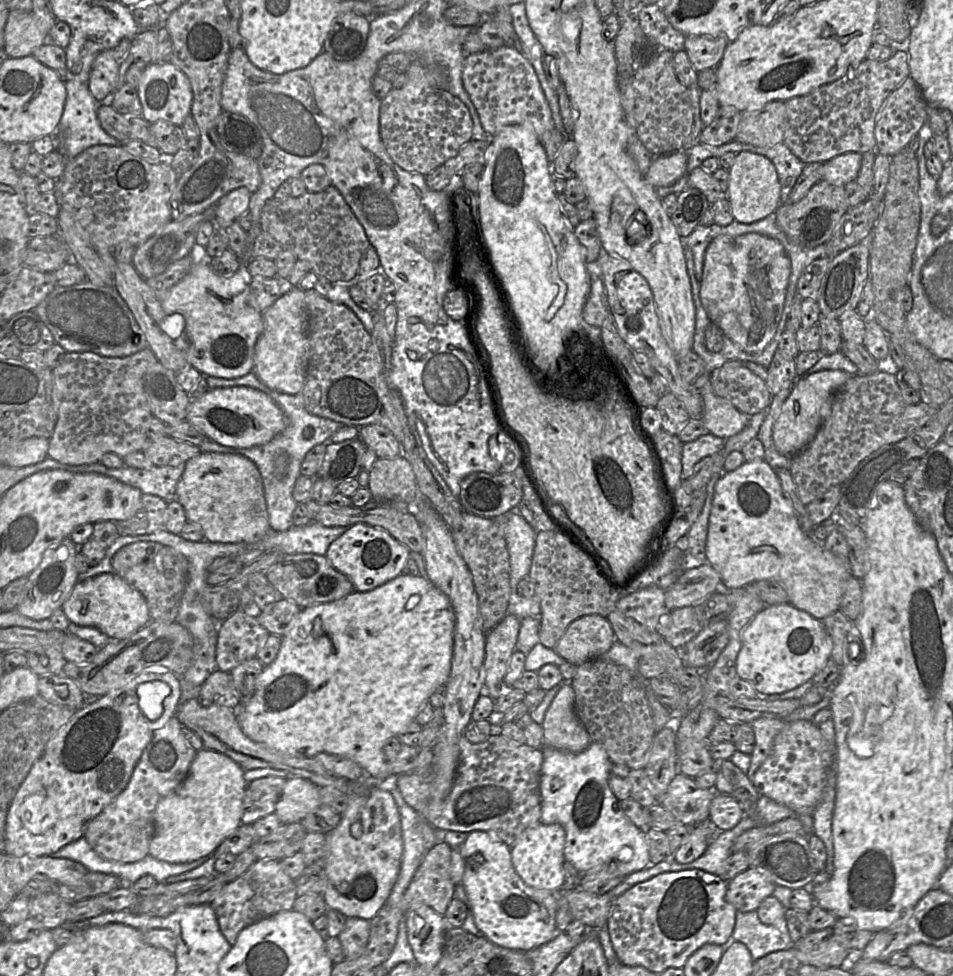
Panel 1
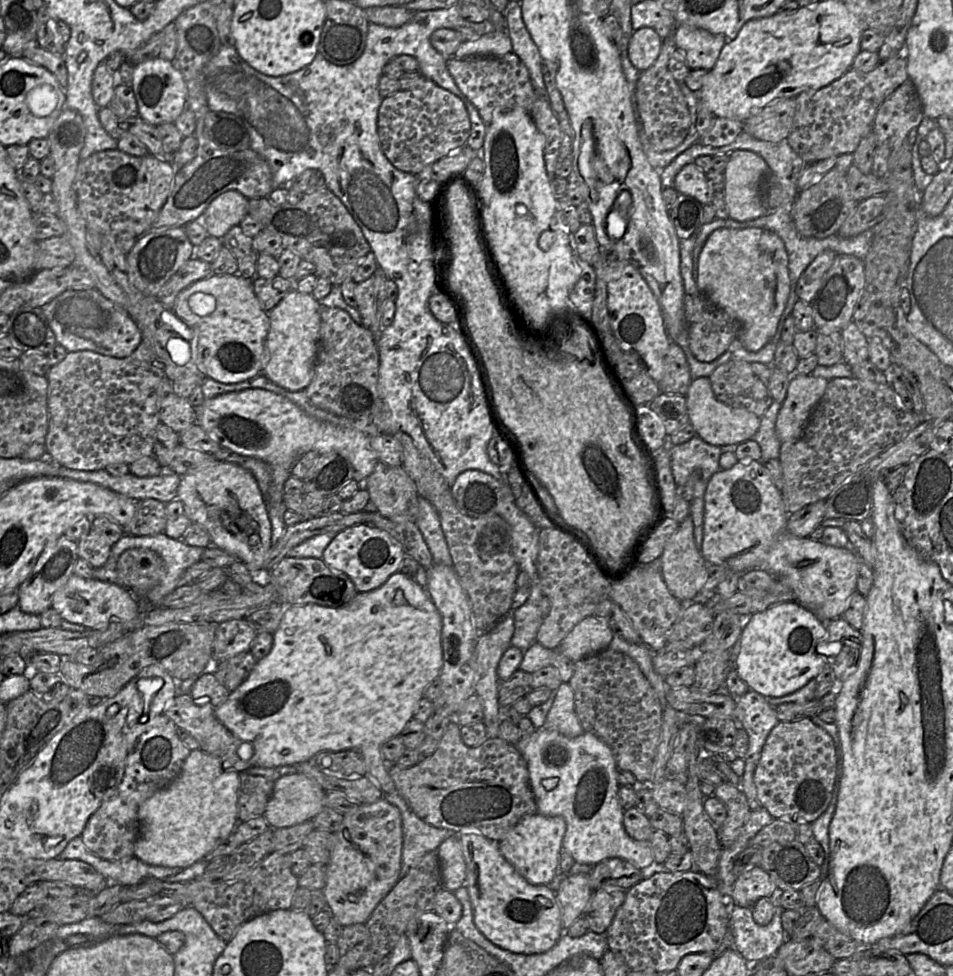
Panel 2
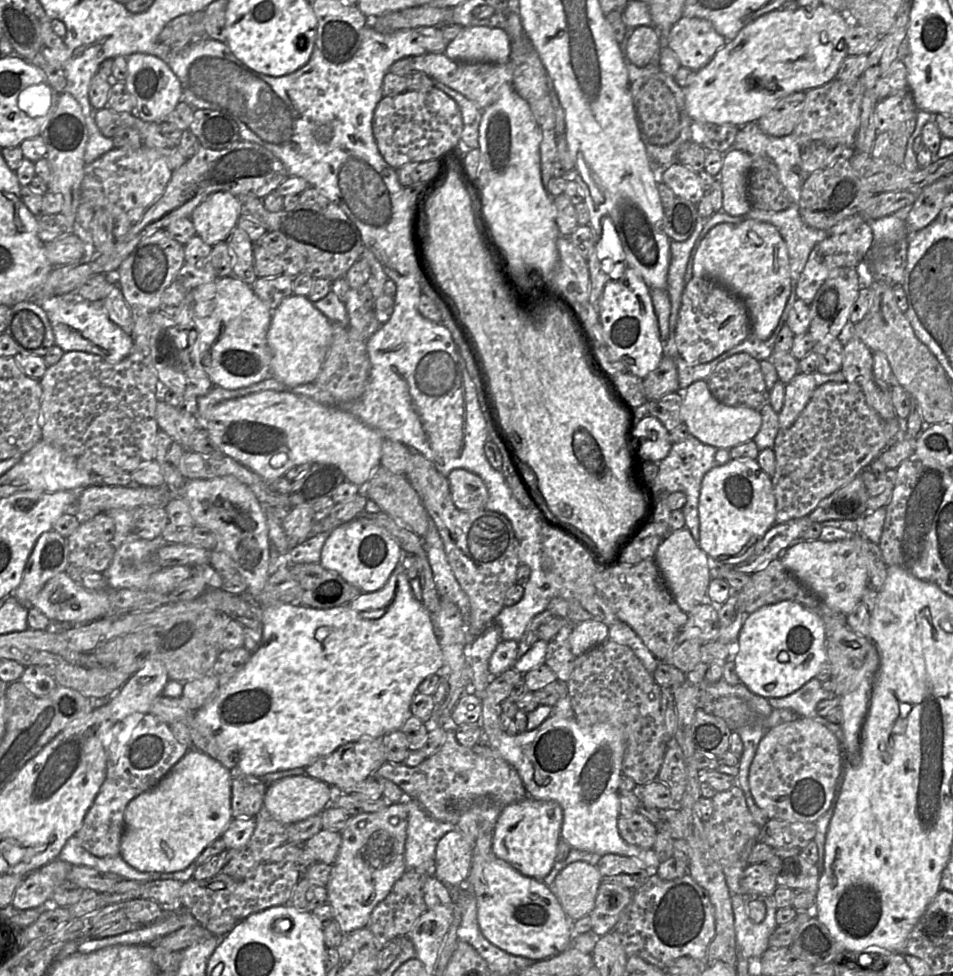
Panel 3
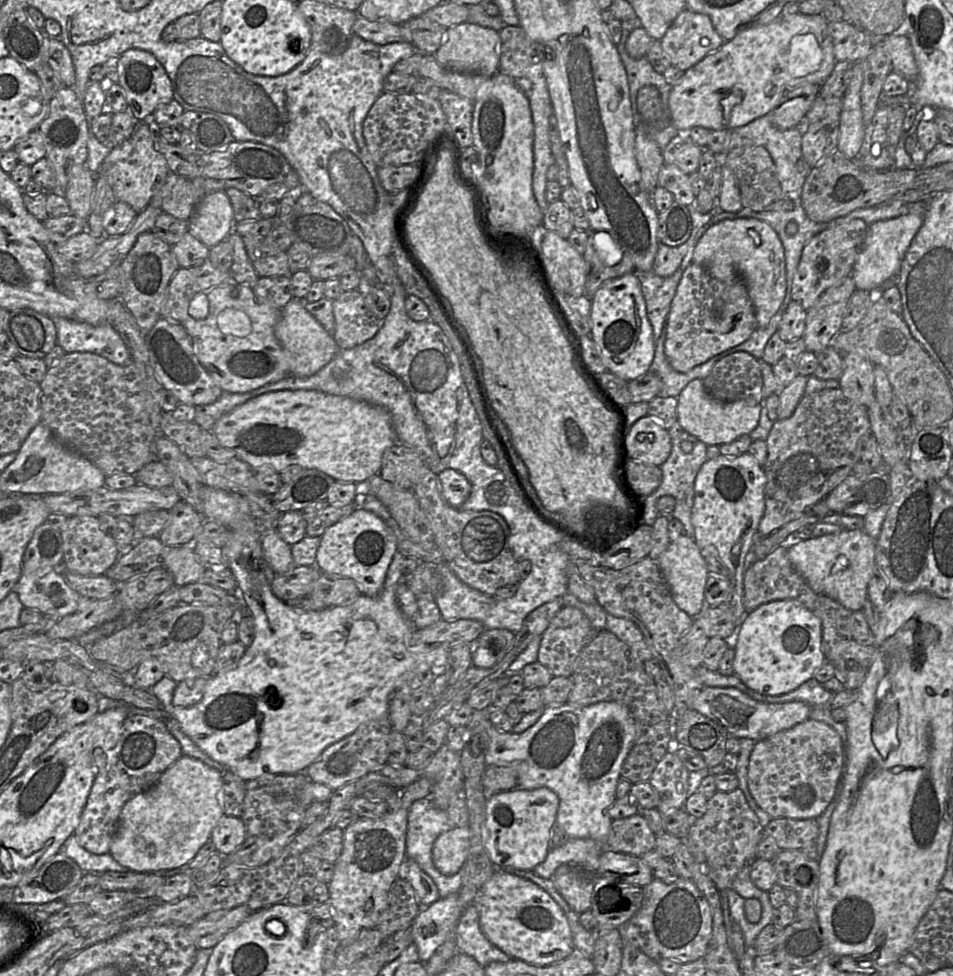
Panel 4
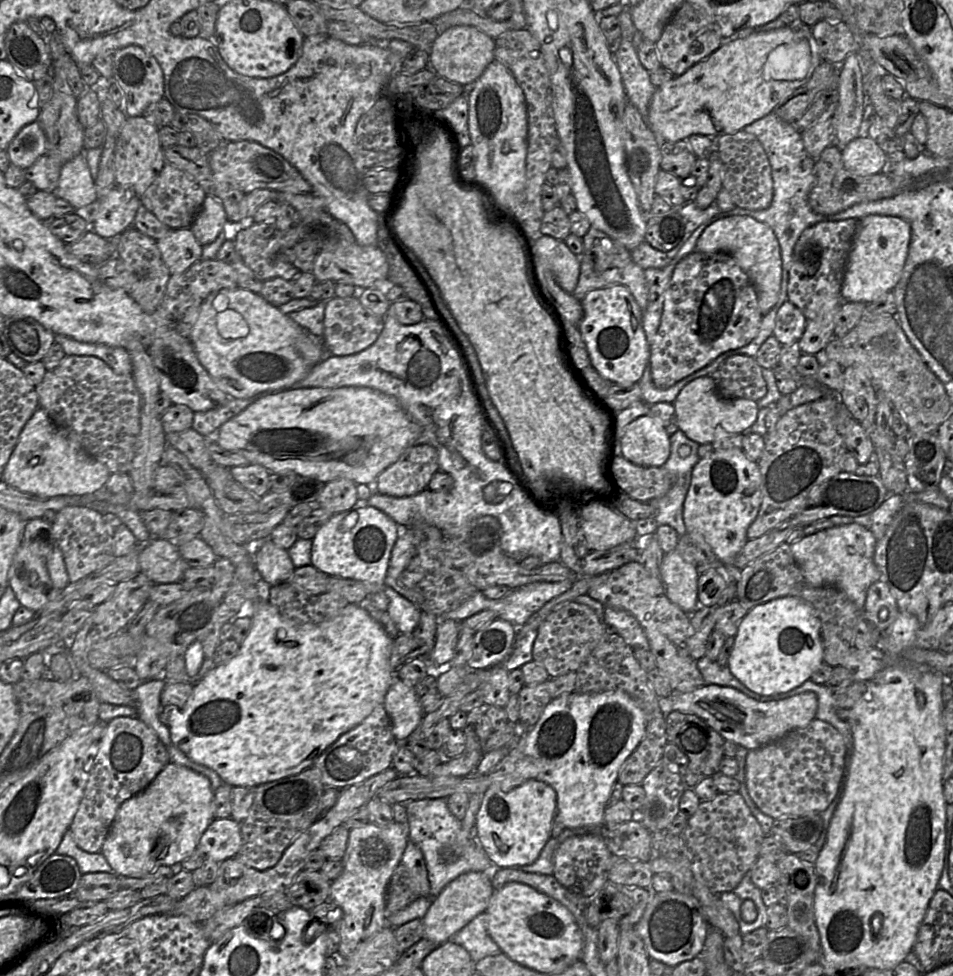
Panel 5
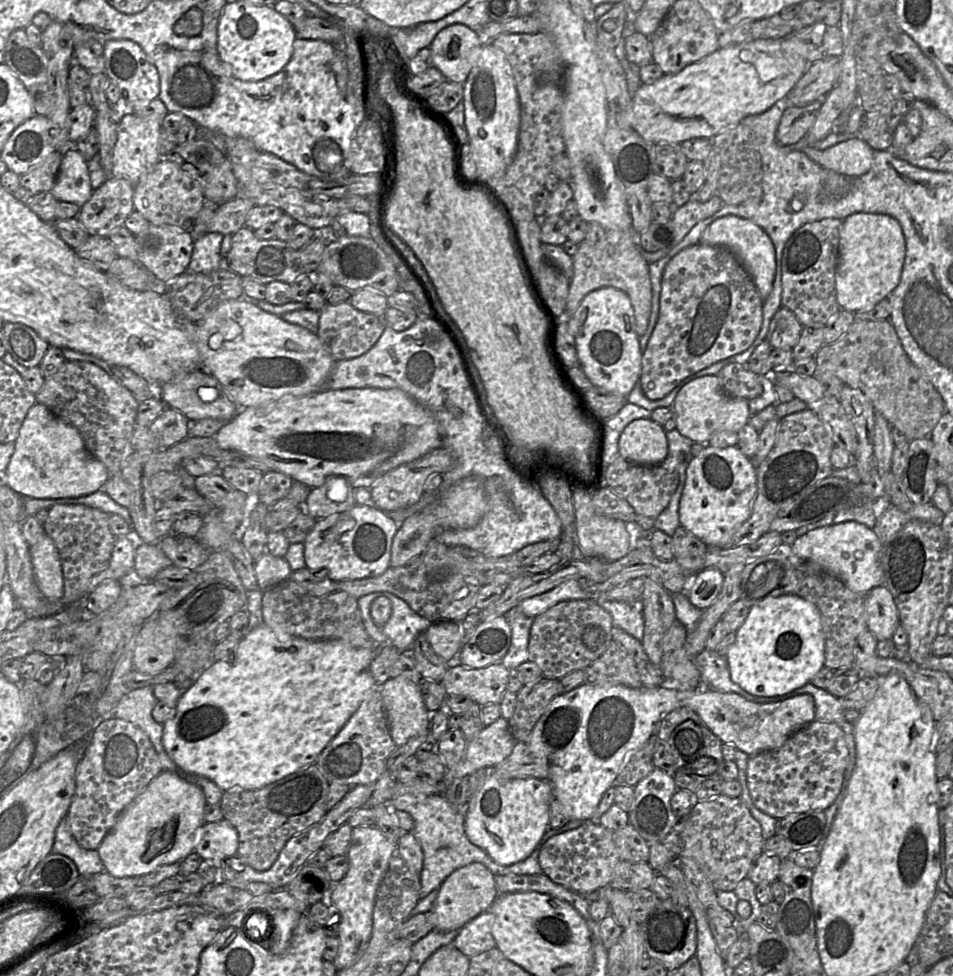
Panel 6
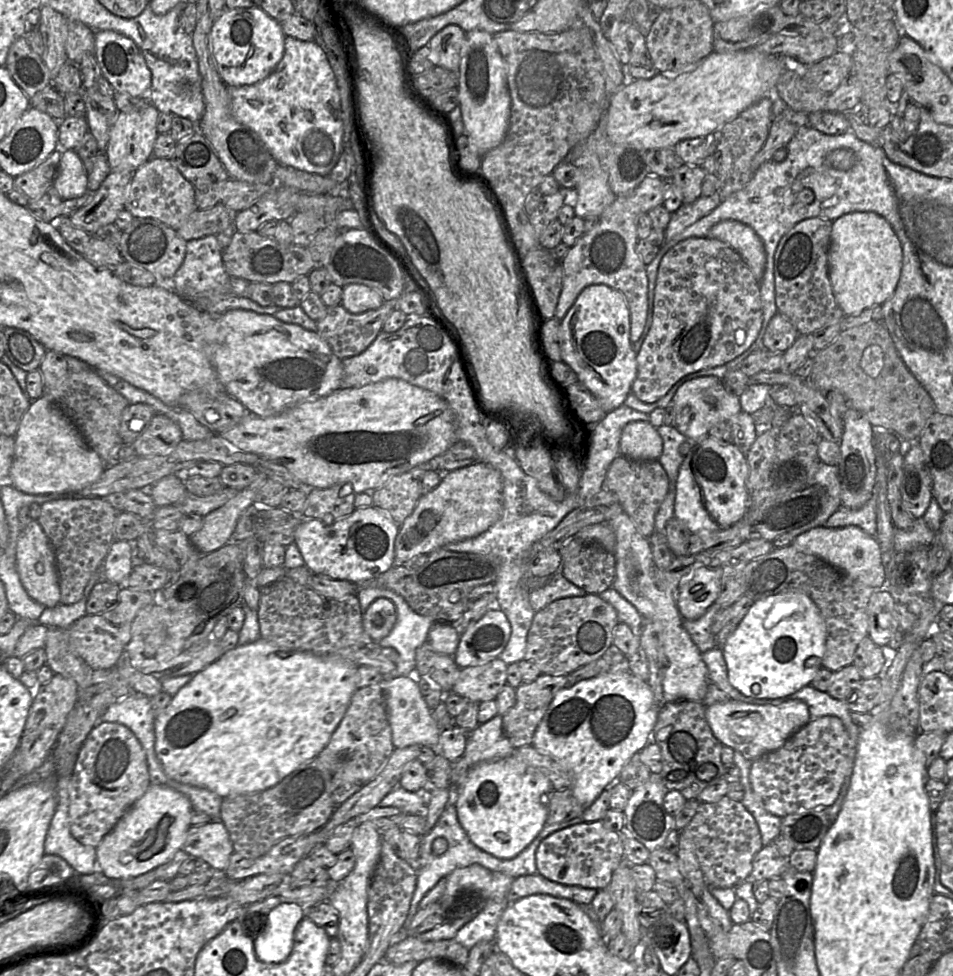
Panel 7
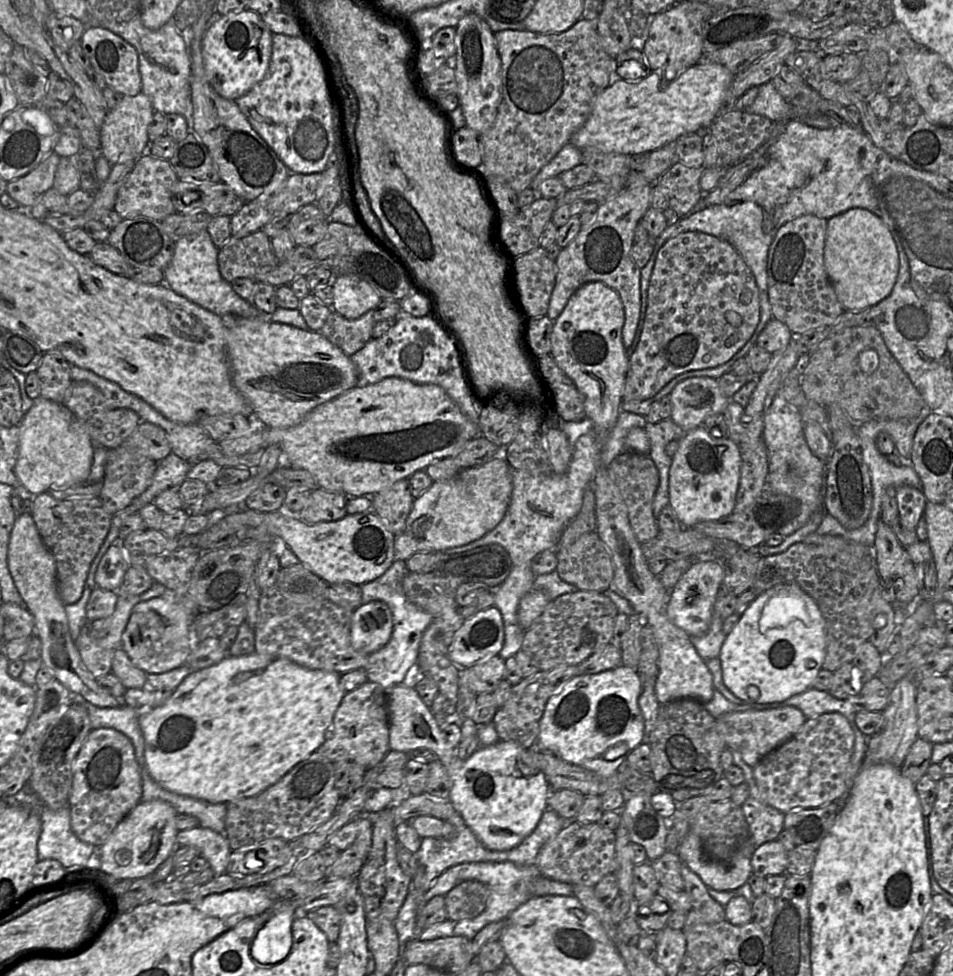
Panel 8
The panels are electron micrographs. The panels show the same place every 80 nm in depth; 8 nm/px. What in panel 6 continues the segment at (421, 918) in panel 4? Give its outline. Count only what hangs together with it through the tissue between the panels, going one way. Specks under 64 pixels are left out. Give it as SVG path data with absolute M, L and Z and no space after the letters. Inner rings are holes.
M478 862L454 870L438 889L438 896L431 909L431 924L433 930L443 932L459 931L470 920L488 910L497 897L493 873Z

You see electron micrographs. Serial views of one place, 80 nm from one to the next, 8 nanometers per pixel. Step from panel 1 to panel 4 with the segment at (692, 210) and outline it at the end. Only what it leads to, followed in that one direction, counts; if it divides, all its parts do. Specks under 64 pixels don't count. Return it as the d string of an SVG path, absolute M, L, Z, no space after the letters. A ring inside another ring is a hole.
M673 202L670 208L659 213L658 239L660 244L675 247L684 244L692 230L688 206Z

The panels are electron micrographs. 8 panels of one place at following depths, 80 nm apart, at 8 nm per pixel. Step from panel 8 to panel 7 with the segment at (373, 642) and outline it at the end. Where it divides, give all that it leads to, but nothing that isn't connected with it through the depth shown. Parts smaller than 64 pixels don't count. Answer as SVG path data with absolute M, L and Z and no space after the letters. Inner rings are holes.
M378 598L373 601L362 616L364 631L377 642L390 633L395 622L395 606L386 598Z

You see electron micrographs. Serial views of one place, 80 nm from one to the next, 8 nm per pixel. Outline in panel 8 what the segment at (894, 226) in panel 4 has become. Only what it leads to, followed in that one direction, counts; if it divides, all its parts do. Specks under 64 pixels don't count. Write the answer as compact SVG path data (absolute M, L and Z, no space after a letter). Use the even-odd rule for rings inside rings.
M851 208L827 220L824 266L845 311L870 309L888 297L896 283L899 256L894 237L876 214Z

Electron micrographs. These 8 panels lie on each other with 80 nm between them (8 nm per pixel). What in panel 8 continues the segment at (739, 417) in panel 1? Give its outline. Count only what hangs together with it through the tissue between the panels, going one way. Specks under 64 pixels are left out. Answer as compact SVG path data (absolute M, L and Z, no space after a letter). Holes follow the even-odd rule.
M692 377L681 381L669 395L672 403L671 419L684 431L703 425L706 418L724 412L731 399L721 390L718 381L710 377Z

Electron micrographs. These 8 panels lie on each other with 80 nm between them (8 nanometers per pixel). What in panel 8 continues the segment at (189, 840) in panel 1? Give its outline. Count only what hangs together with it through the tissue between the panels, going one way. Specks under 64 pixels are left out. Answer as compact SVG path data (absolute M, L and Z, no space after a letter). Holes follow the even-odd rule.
M162 800L140 801L115 827L99 849L99 871L115 879L150 876L176 849L178 813Z

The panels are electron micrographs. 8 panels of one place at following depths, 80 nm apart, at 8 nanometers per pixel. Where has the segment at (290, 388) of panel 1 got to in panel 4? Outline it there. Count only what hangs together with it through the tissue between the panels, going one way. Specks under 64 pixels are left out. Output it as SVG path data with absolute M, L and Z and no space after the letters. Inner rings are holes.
M293 297L282 309L275 335L281 343L292 376L309 377L327 365L340 350L333 338L306 310L303 299Z

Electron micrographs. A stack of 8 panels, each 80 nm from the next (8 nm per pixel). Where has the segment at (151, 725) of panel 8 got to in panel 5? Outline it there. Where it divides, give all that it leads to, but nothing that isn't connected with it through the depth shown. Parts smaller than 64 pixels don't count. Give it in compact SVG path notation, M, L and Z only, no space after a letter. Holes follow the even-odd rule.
M252 555L234 565L226 558L218 558L213 567L221 572L221 576L223 572L235 571L244 588L245 598L254 603L251 628L234 658L225 664L214 666L196 684L193 684L193 691L184 706L171 707L168 728L172 744L193 762L214 770L224 783L232 787L255 786L298 774L311 767L315 759L342 734L360 724L377 706L383 705L385 694L394 682L394 671L391 670L390 665L393 639L388 636L382 625L358 604L348 604L334 618L320 624L296 625L284 619L277 608L269 602L258 601L257 584L262 578Z

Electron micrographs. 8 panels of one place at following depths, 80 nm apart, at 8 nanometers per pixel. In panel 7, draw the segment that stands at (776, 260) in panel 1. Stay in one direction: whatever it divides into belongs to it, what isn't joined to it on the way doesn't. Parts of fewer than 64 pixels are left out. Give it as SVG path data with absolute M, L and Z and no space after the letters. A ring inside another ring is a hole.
M723 220L712 226L707 237L730 245L746 262L759 282L765 272L766 253L763 242L748 225L736 220Z

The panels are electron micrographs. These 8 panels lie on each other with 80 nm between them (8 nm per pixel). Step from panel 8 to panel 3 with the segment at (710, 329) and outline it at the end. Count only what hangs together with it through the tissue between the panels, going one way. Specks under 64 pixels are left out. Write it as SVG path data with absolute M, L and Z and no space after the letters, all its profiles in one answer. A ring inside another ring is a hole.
M693 276L685 285L675 342L678 354L689 364L714 360L751 335L750 318L744 303L716 281Z

